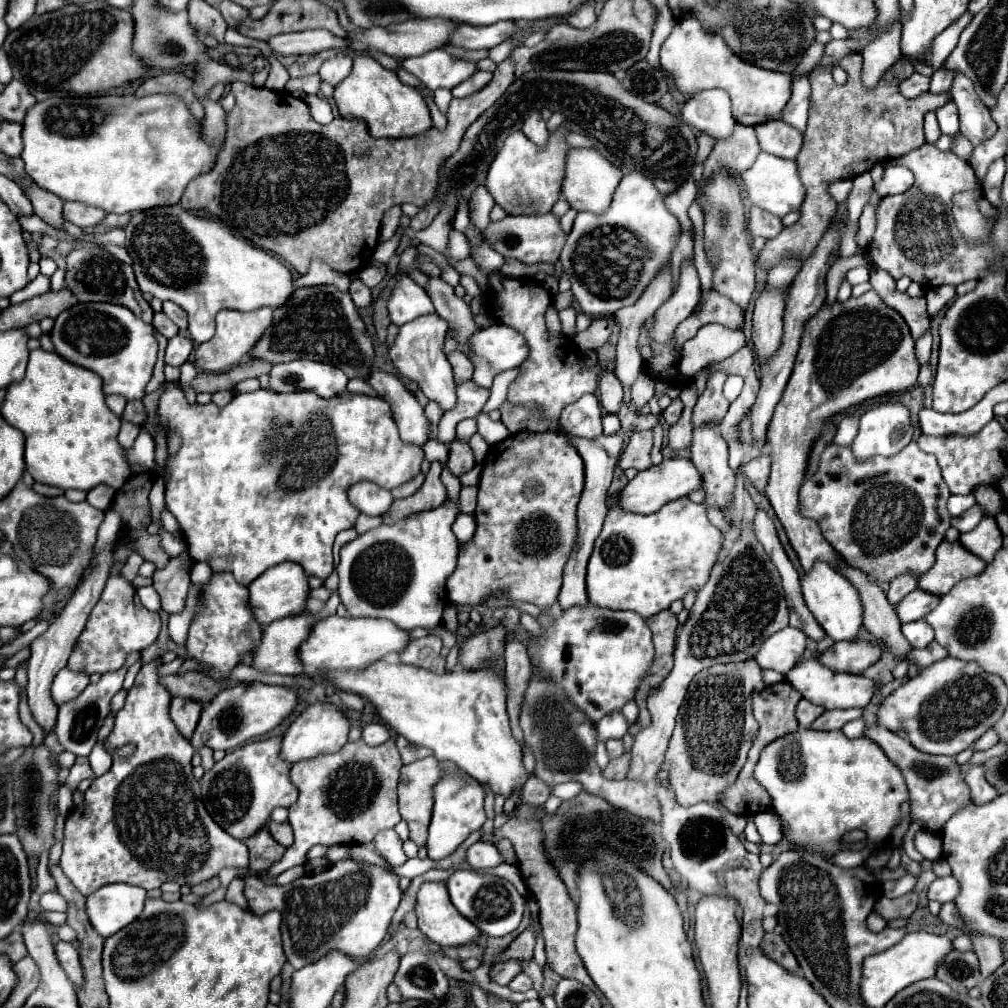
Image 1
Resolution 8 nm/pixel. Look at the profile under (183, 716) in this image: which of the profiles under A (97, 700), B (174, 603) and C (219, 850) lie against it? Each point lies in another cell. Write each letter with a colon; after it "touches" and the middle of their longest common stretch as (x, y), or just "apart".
A: apart
B: apart
C: touches (174, 722)

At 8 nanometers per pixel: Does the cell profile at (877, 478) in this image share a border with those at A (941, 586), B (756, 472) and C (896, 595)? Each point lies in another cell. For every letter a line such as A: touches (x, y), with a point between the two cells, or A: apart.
A: touches (934, 560)
B: apart
C: touches (901, 575)

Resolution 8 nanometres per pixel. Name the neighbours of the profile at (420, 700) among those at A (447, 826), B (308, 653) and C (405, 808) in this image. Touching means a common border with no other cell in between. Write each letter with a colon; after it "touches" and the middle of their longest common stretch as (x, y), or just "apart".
A: touches (472, 777)
B: touches (350, 670)
C: touches (436, 758)

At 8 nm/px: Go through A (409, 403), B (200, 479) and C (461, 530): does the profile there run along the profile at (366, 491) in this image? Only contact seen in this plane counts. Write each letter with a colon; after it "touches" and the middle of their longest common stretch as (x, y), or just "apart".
A: apart
B: touches (357, 483)
C: apart

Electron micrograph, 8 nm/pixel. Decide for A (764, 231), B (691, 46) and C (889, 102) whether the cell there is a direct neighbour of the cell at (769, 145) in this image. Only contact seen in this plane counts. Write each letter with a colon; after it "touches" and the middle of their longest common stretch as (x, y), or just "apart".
A: apart
B: touches (767, 121)
C: touches (799, 147)

